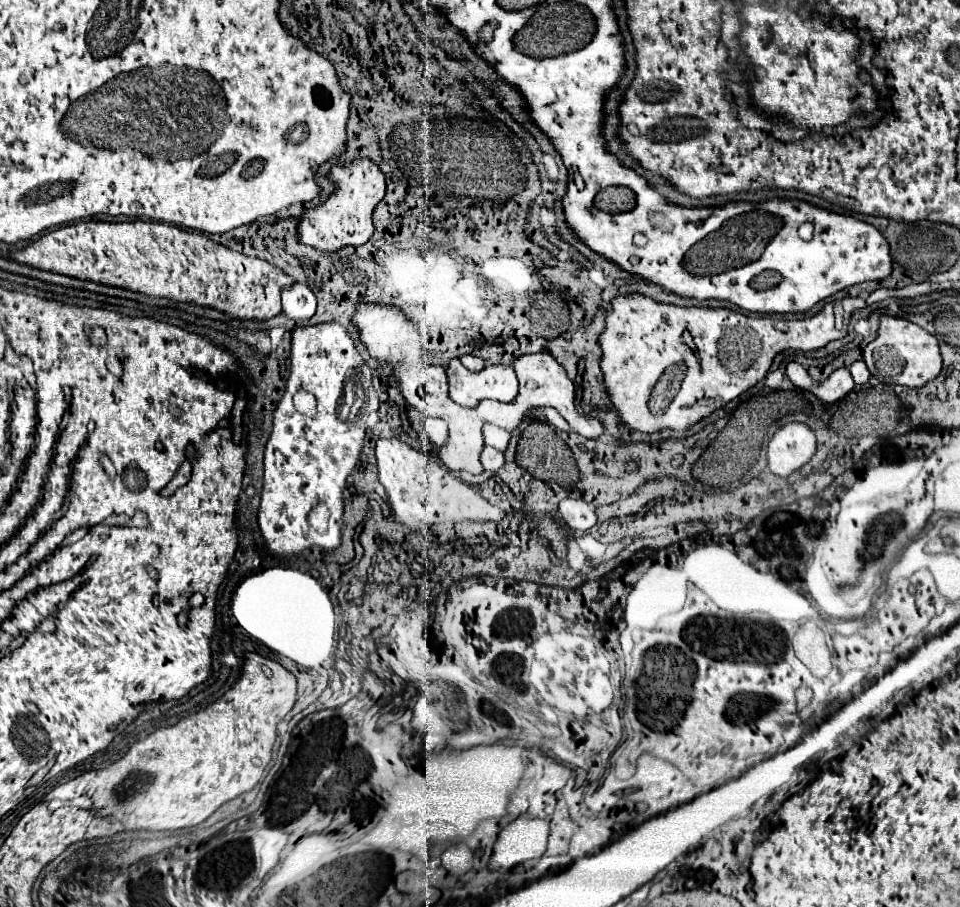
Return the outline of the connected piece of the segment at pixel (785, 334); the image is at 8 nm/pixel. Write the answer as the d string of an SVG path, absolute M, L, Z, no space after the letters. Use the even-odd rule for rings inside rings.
M879 288L870 293L867 298L858 300L858 297L846 297L834 303L827 303L817 315L806 319L778 320L772 317L747 317L743 313L725 309L725 307L677 307L669 303L659 303L643 293L627 293L627 295L617 295L611 301L611 311L607 315L607 327L599 337L601 349L603 349L603 359L601 359L601 369L605 373L605 385L611 393L613 407L617 409L619 417L623 423L627 423L633 431L643 431L643 433L653 433L661 429L687 429L689 425L697 423L699 419L707 417L713 413L717 407L727 405L731 399L739 397L745 393L751 385L755 385L759 379L763 379L773 363L773 357L789 347L803 349L803 351L815 351L825 347L833 339L841 339L847 333L847 324L851 314L859 307L872 305L887 298L912 299L916 297L899 297L899 289ZM841 304L844 309L843 329L835 327L833 319L833 306ZM683 361L687 365L687 375L681 383L681 391L675 395L673 403L663 411L663 415L655 415L649 409L649 397L651 391L661 377L661 373L677 363Z

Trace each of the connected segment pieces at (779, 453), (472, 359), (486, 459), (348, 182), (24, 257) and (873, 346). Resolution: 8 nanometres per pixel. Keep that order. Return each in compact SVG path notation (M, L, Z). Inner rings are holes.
M787 423L769 441L767 469L779 477L787 477L805 465L815 453L815 435L803 423Z
M461 355L459 359L461 359L461 363L463 363L469 371L483 371L483 367L485 367L485 361L479 359L479 357L475 357L475 355Z
M489 445L483 447L483 451L481 451L481 465L483 465L485 471L495 473L503 463L505 463L505 459L503 459L501 451L497 451L497 449L489 447ZM487 451L493 451L493 453L487 453Z
M367 159L337 165L331 169L329 177L337 181L337 191L321 207L305 211L299 223L299 239L301 243L317 247L321 251L337 251L347 245L359 247L367 243L375 233L371 213L385 197L385 177L379 167Z
M79 221L43 235L29 247L9 253L9 257L47 271L101 281L145 295L209 305L235 319L275 317L281 313L281 289L293 283L289 275L277 273L263 259L227 249L195 231L151 221Z
M881 315L877 337L863 349L863 361L867 363L871 375L887 385L921 387L927 381L935 379L941 371L941 355L937 339L919 325L891 315Z

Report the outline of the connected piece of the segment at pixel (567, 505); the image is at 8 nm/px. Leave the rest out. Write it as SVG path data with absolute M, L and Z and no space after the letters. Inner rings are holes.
M567 497L559 502L558 508L562 520L569 525L571 531L585 533L597 523L595 511L583 499Z

